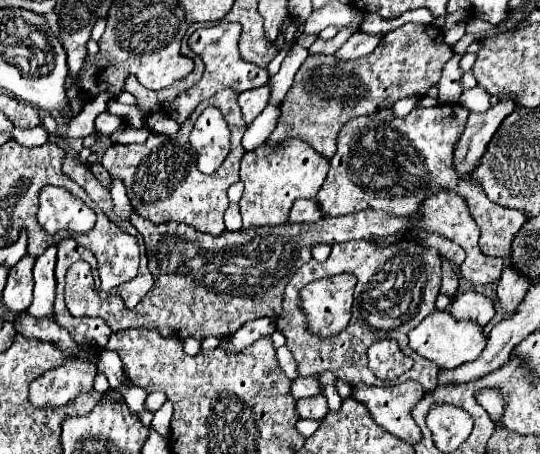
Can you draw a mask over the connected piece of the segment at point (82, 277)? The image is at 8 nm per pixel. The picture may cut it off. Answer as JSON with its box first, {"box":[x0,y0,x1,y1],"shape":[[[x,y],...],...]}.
{"box":[65,210,405,340],"shape":[[[361,210],[347,216],[335,216],[335,218],[321,218],[313,224],[277,224],[277,226],[261,226],[261,228],[243,228],[237,232],[225,230],[219,236],[197,232],[195,228],[187,224],[153,224],[143,220],[137,212],[131,216],[131,224],[139,230],[139,234],[145,240],[147,246],[147,258],[149,258],[149,270],[155,278],[153,288],[149,294],[137,304],[137,308],[130,310],[123,304],[123,300],[117,294],[109,294],[107,298],[99,298],[91,266],[83,260],[75,262],[67,270],[67,286],[65,286],[65,304],[69,312],[75,317],[99,317],[102,318],[113,332],[127,328],[153,328],[159,330],[163,336],[171,338],[187,338],[193,336],[195,340],[203,340],[205,336],[225,336],[235,330],[239,330],[247,320],[263,318],[263,316],[277,316],[281,310],[281,298],[287,282],[291,280],[291,274],[299,270],[303,264],[307,264],[311,256],[311,248],[315,244],[339,244],[347,240],[357,238],[371,238],[371,236],[391,236],[397,234],[401,228],[405,228],[405,220],[391,218],[387,212],[381,210]]]}

